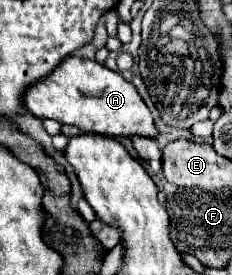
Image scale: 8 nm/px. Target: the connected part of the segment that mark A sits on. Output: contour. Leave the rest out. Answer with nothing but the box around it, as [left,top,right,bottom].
[25,59,159,139]

